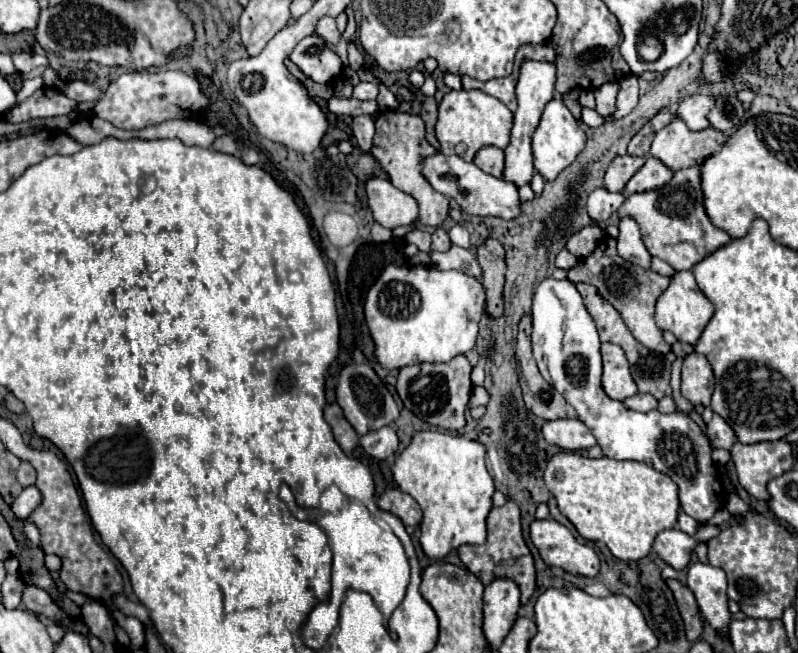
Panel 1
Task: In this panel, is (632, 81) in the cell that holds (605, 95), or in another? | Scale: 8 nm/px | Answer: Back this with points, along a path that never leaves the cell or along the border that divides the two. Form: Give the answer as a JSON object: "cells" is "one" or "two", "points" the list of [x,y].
{"cells":"two","points":[[613,115],[613,113],[616,111],[616,100],[617,93],[619,90],[618,80]]}

